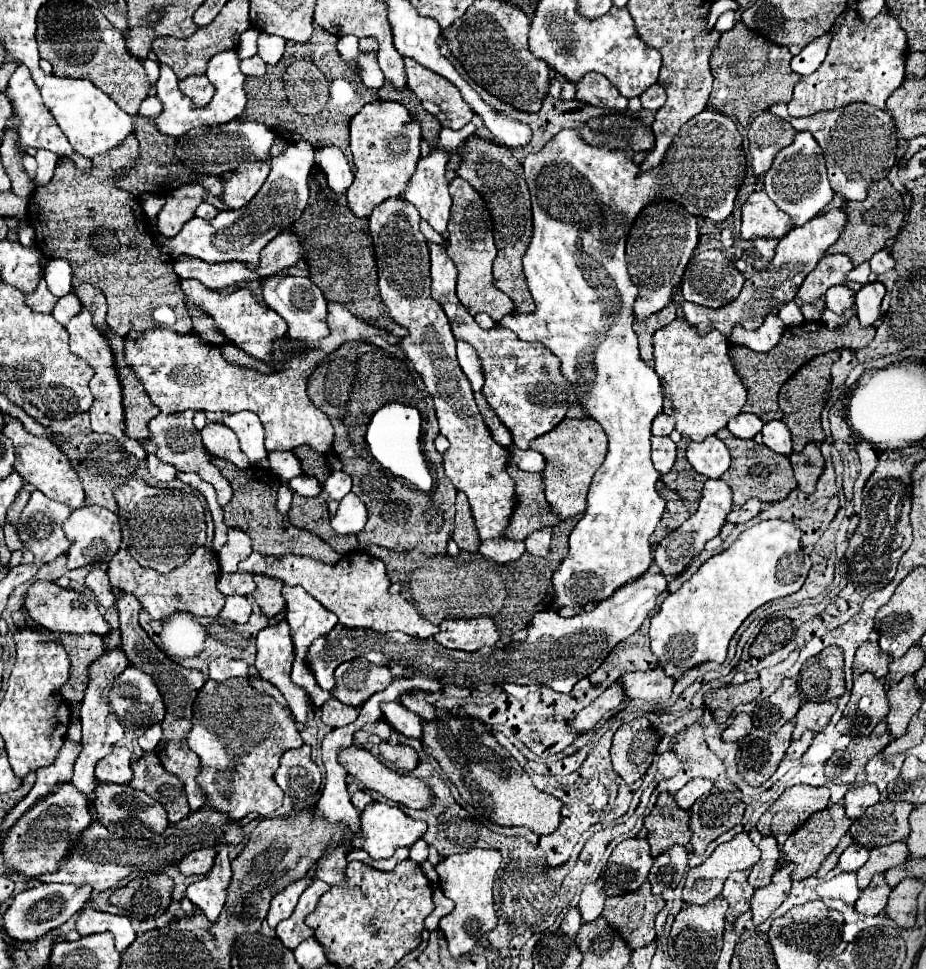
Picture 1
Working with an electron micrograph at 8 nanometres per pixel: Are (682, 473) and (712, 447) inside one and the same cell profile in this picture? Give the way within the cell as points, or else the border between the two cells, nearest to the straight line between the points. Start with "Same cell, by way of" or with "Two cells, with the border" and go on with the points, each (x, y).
Two cells, with the border (692, 441), (686, 450), (687, 460), (696, 472), (706, 476), (708, 479)

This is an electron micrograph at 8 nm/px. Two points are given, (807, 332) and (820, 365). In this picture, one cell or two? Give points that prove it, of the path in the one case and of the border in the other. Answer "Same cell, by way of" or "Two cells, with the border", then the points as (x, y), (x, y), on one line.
Two cells, with the border (782, 421), (783, 413), (778, 403), (781, 386), (793, 374), (796, 374), (797, 370), (801, 369), (801, 366), (808, 364), (815, 356), (840, 349)

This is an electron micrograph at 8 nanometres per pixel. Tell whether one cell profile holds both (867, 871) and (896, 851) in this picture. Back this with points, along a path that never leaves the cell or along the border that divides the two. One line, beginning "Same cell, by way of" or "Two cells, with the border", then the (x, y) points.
Same cell, by way of (878, 864)

